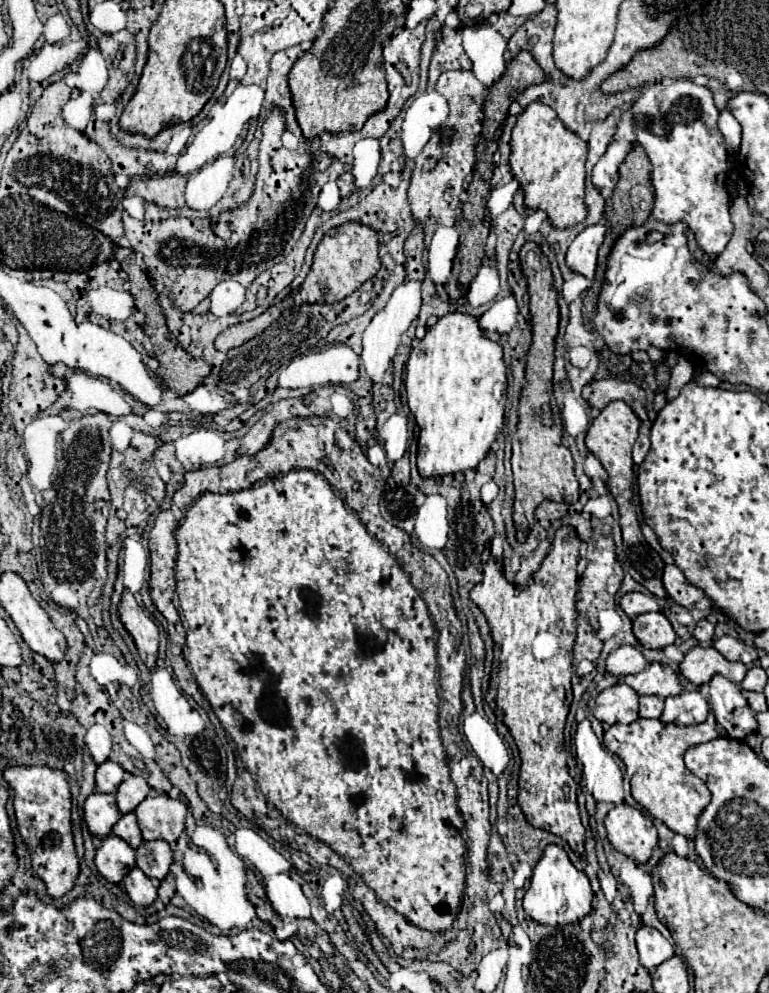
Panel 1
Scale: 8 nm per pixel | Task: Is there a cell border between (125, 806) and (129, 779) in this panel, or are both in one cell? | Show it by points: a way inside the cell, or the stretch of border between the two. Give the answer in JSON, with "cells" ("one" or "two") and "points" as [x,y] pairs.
{"cells":"one","points":[[122,792]]}

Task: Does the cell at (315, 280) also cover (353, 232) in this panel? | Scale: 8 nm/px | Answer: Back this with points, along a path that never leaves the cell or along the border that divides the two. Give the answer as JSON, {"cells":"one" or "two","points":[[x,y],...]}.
{"cells":"one","points":[[333,273],[351,251]]}

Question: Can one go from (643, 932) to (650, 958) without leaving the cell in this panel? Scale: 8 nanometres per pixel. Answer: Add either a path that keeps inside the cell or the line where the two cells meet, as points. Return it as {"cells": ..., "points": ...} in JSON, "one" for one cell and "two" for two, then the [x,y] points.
{"cells":"one","points":[[647,956]]}

